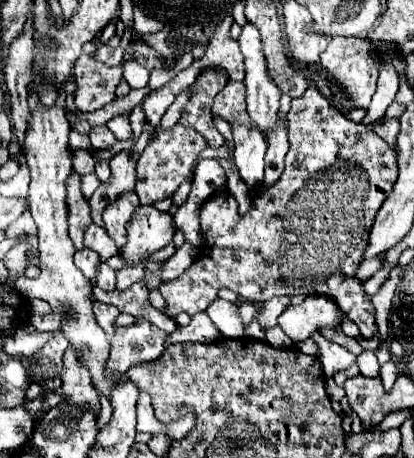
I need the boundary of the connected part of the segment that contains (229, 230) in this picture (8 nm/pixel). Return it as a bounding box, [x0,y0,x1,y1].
[159,86,397,340]

